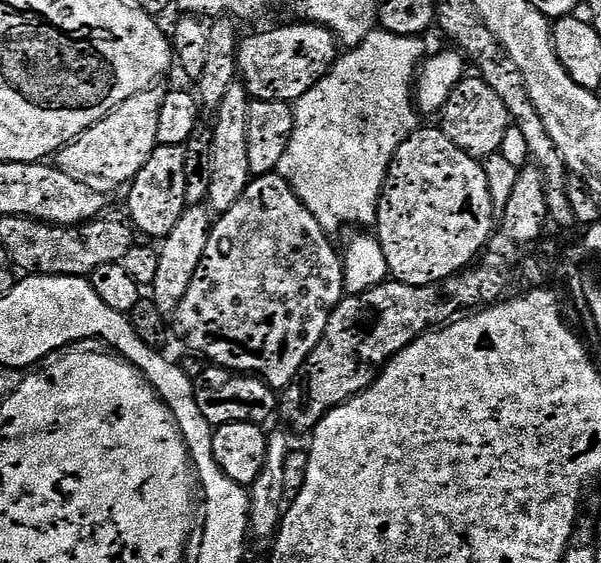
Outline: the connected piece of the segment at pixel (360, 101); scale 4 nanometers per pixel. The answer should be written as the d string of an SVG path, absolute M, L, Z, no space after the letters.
M375 29L372 33L368 33L368 37L364 37L364 41L360 41L358 47L351 47L345 53L339 54L338 62L335 63L334 68L319 83L312 85L312 89L308 89L308 93L304 93L304 97L300 97L293 104L292 141L288 141L288 149L280 161L277 174L281 175L284 181L288 181L288 185L294 190L299 201L308 208L312 217L316 217L316 221L327 233L335 233L334 231L340 230L341 227L370 229L377 224L378 202L382 199L382 186L386 184L386 174L390 171L390 163L394 160L396 149L400 149L403 141L411 133L417 131L420 126L420 120L418 120L420 111L416 106L416 76L428 55L426 41L425 38L417 35L397 35L391 31Z

